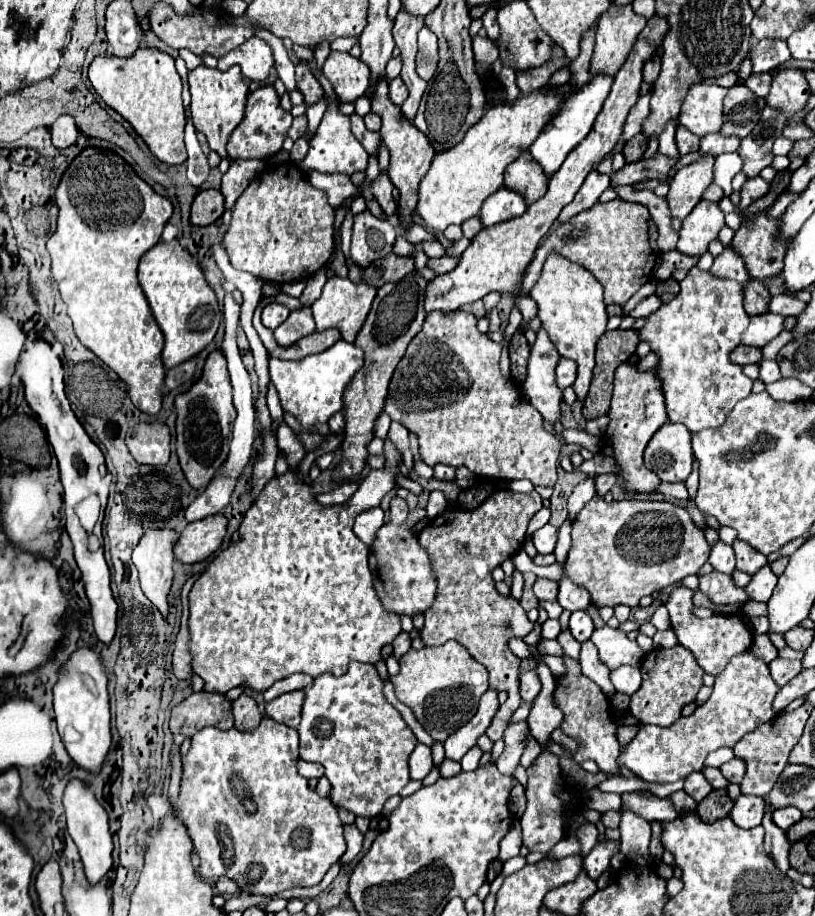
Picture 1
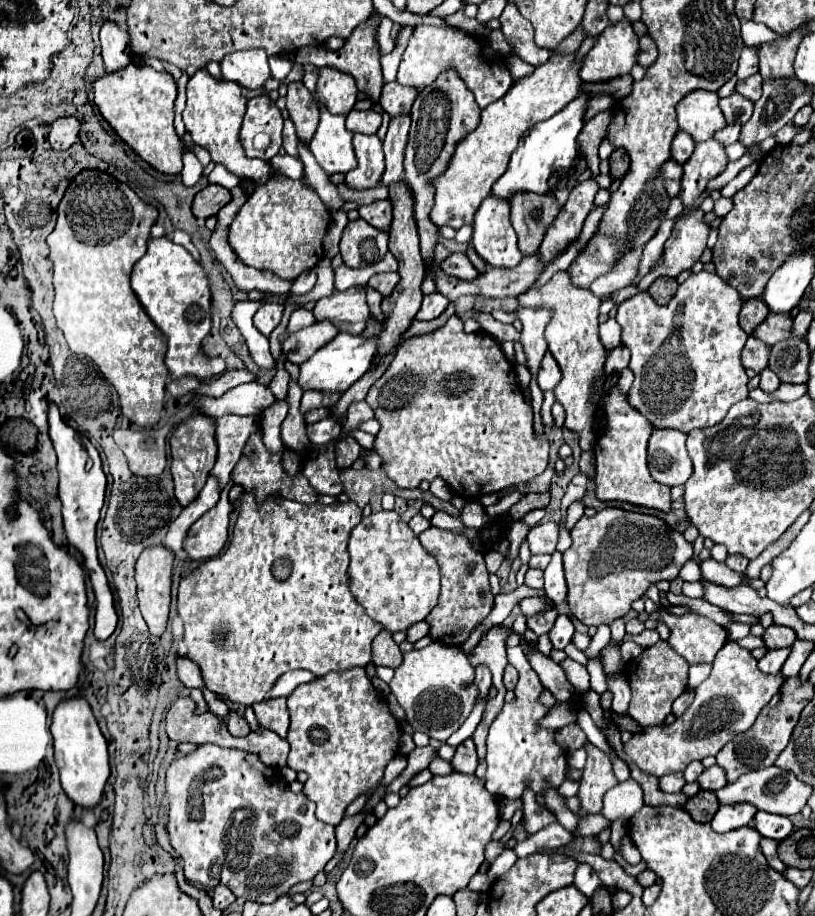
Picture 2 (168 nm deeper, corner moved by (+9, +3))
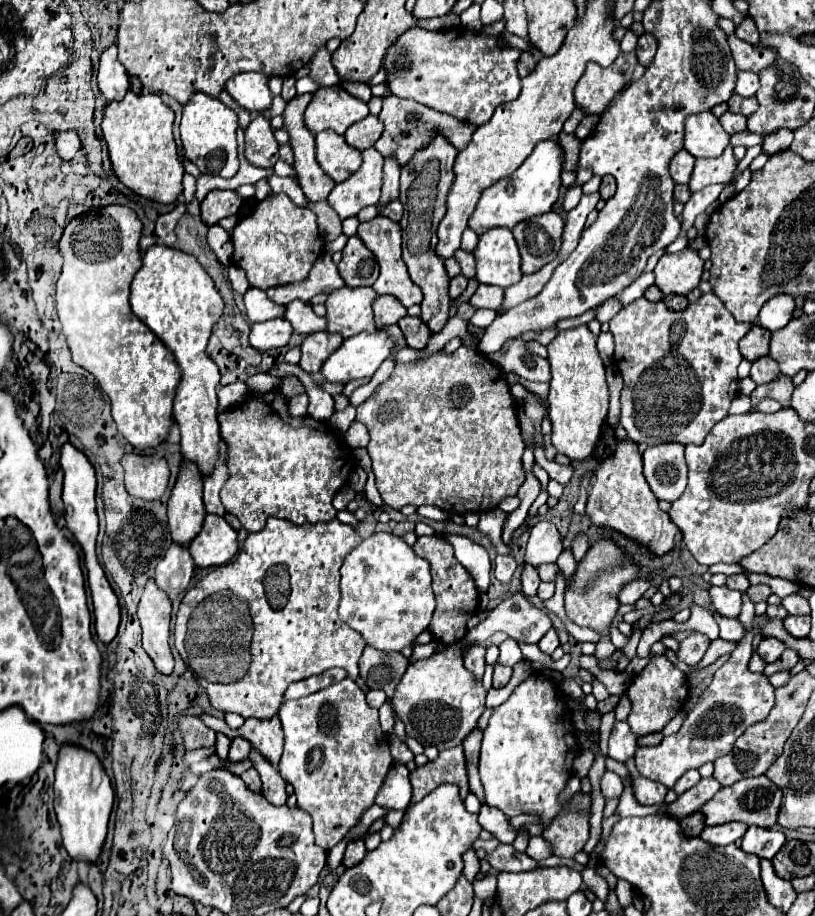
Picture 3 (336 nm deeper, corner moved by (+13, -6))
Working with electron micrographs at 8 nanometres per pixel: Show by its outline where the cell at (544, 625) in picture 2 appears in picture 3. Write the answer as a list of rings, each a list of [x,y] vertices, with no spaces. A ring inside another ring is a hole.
[[[518,590],[510,598],[502,600],[484,622],[480,622],[476,628],[468,630],[468,634],[464,638],[482,644],[488,636],[502,630],[518,642],[538,644],[540,638],[550,628],[552,628],[552,622],[548,618],[548,614],[544,610],[532,606],[528,602],[528,598]]]

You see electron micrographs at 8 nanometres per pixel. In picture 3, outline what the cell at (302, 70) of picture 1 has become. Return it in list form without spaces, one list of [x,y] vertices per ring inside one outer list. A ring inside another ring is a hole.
[[[312,94],[294,96],[284,110],[284,128],[290,134],[290,146],[294,150],[294,170],[310,202],[326,200],[334,188],[334,180],[328,178],[314,156],[314,134],[304,122],[304,110]]]

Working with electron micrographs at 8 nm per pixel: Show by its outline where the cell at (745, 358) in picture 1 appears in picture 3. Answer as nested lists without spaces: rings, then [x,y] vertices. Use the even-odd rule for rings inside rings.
[[[762,356],[762,358],[758,358],[758,360],[752,362],[750,378],[752,378],[756,384],[772,382],[778,374],[780,374],[780,368],[778,368],[776,360],[772,360],[770,356]]]

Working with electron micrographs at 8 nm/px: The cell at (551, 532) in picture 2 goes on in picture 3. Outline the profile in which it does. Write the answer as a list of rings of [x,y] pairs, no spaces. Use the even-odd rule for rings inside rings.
[[[542,520],[530,530],[530,538],[526,544],[526,564],[540,566],[544,562],[554,562],[562,548],[562,536],[558,534],[556,526]]]

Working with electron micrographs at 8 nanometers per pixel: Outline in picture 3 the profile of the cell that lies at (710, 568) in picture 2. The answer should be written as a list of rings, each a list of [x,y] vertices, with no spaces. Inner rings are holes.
[[[710,586],[708,588],[710,600],[714,604],[714,608],[728,618],[738,618],[740,608],[742,608],[742,592],[736,592],[732,588],[726,586]]]

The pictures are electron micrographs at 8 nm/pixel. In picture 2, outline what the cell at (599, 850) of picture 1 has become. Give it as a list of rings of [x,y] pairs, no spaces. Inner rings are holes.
[[[578,865],[576,869],[576,877],[574,877],[574,887],[584,893],[588,899],[594,895],[594,891],[600,887],[600,879],[598,875],[594,875],[594,869],[590,865]]]

